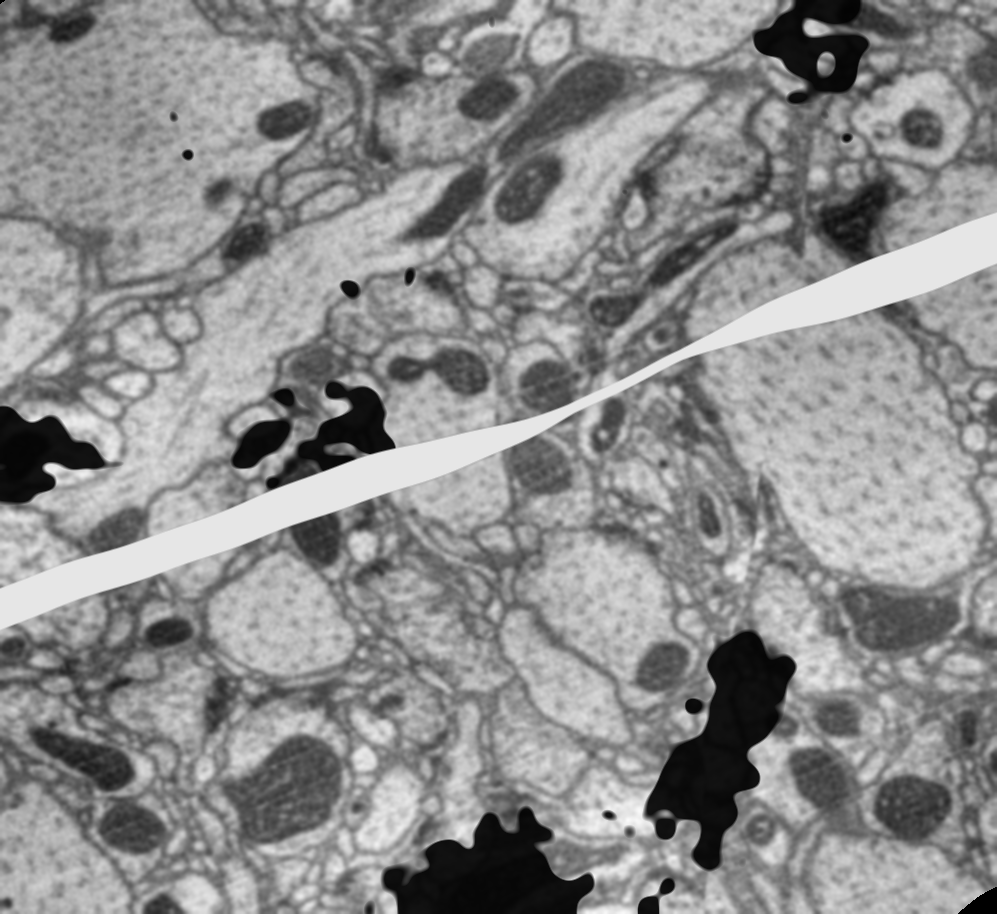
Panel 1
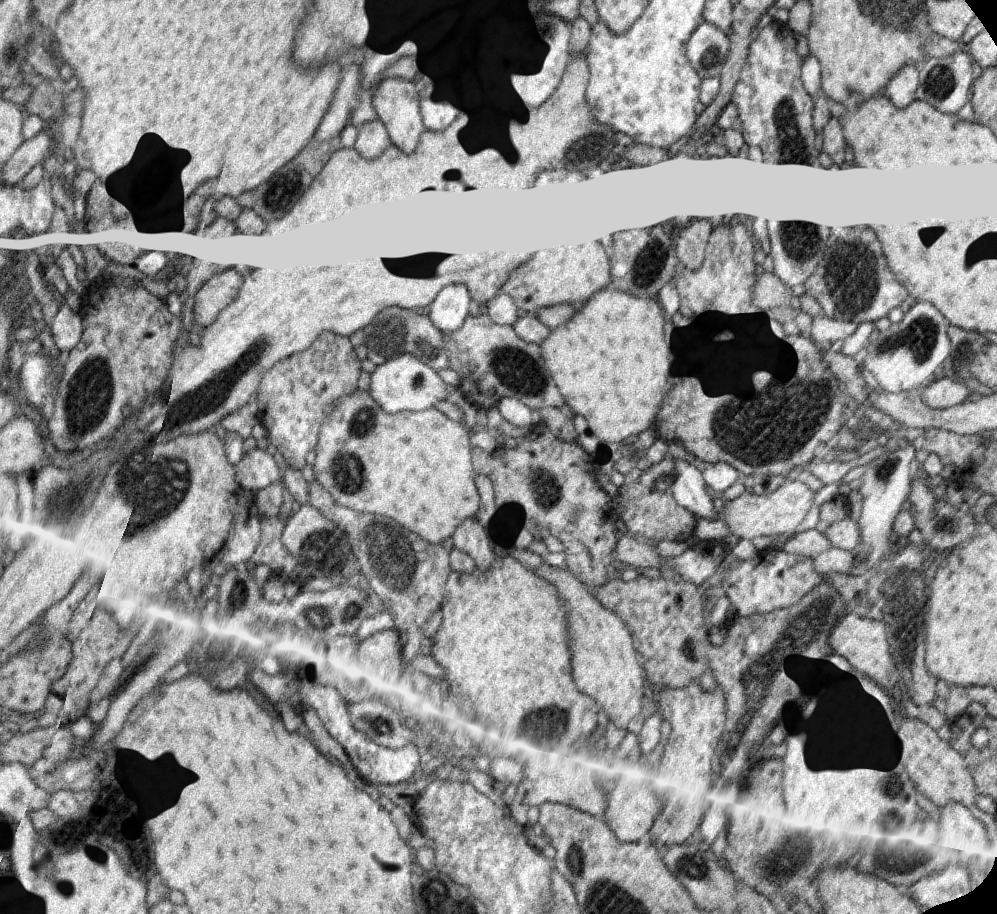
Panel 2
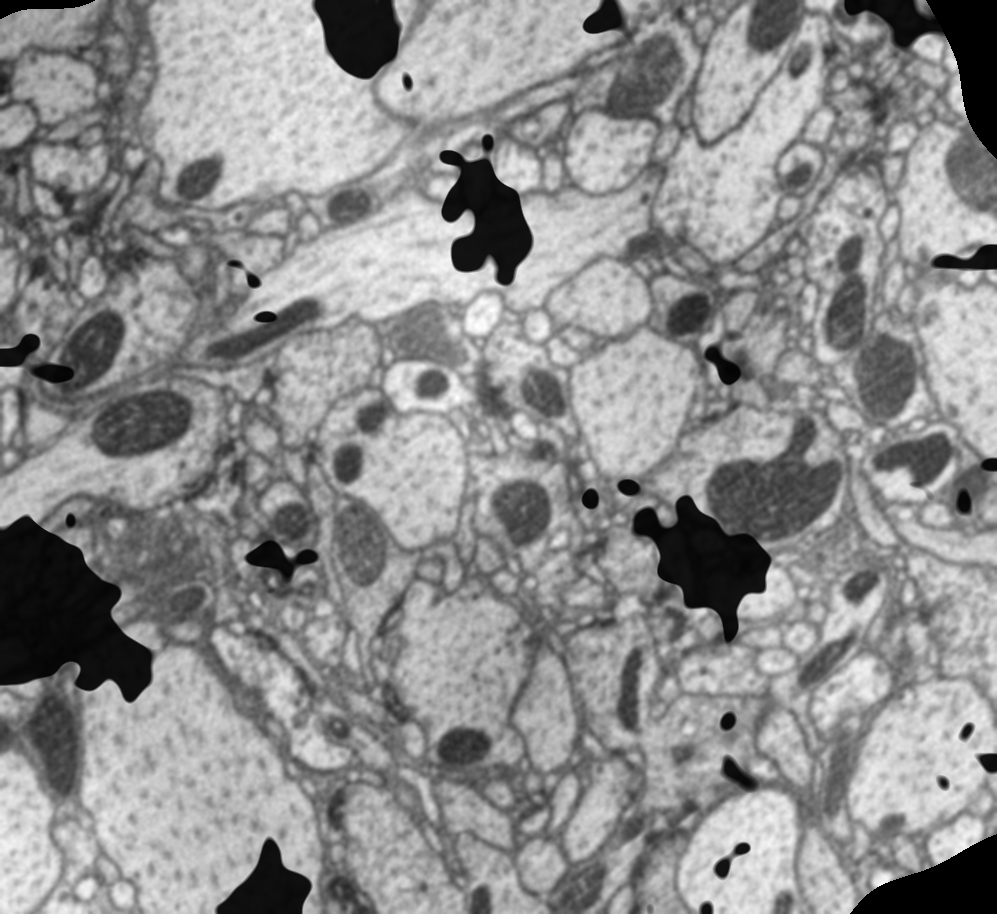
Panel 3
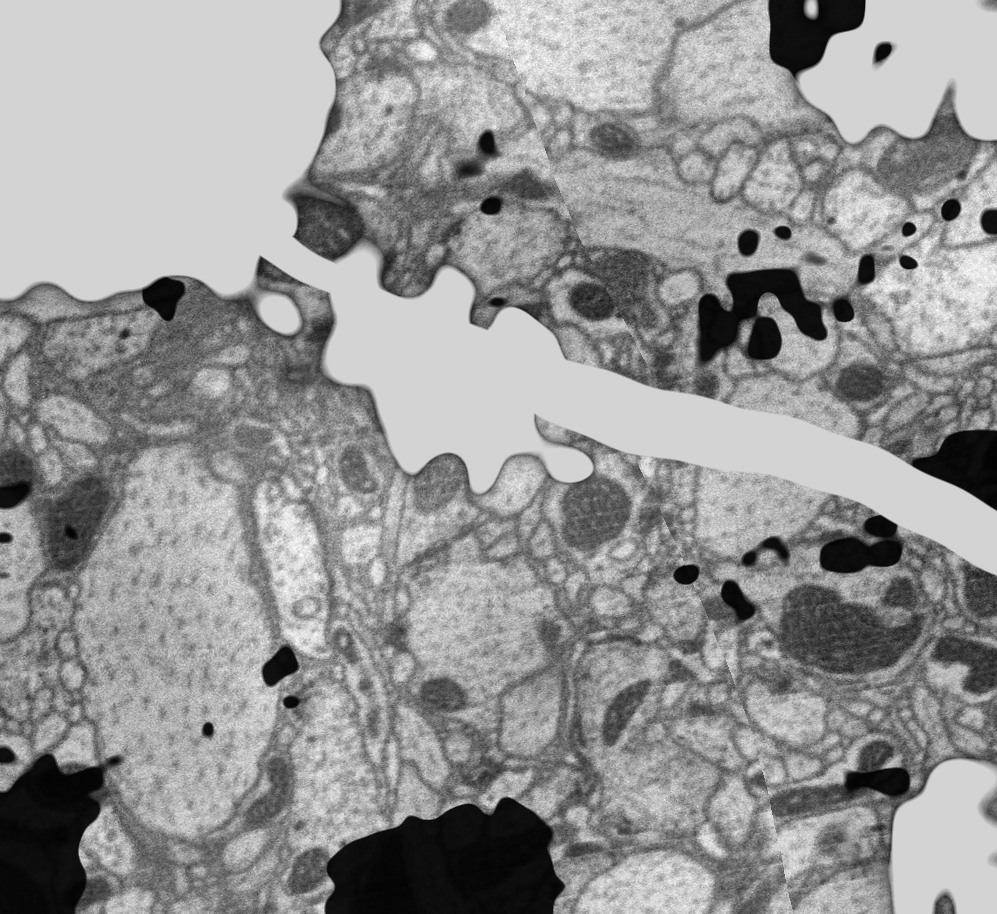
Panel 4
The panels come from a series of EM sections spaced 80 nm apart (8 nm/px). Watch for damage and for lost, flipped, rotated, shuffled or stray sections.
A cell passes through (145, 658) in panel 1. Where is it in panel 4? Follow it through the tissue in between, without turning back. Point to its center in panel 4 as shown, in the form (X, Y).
(904, 411)

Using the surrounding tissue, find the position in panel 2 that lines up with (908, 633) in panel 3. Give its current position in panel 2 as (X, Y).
(941, 505)

